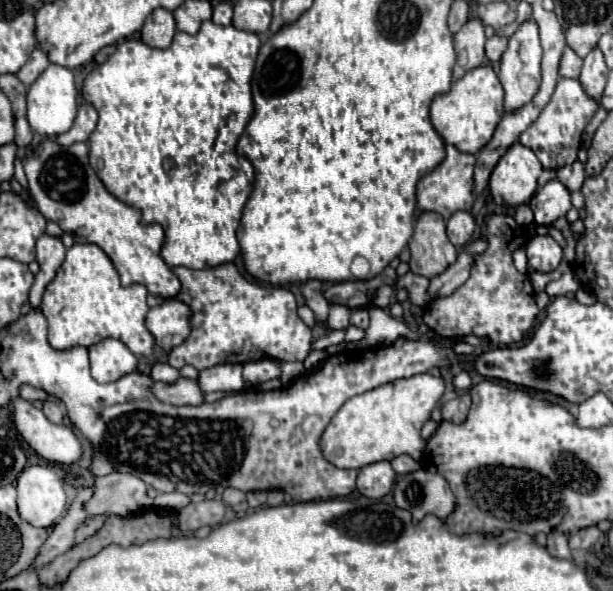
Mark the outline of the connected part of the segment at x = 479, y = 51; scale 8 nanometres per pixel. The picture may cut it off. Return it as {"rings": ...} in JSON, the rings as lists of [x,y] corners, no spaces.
{"rings":[[[467,21],[459,33],[455,33],[453,43],[457,51],[457,63],[453,67],[453,81],[463,77],[473,67],[479,67],[485,63],[485,35],[481,21]]]}

